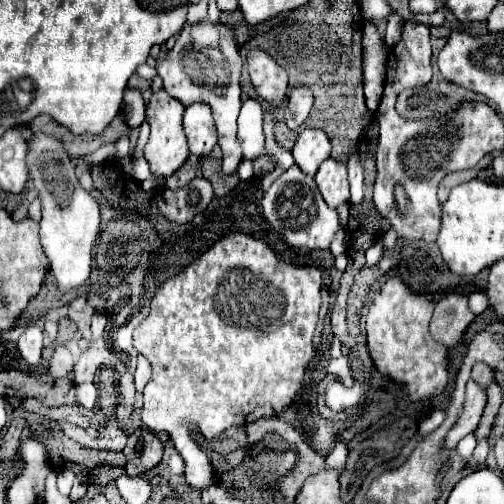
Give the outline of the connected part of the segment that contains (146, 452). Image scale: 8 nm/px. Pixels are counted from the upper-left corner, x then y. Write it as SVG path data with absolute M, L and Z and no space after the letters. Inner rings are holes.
M138 428L128 436L128 444L122 452L126 456L126 472L140 476L162 460L162 442L150 430Z

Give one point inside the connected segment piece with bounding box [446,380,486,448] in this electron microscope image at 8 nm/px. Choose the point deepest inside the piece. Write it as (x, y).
(475, 396)

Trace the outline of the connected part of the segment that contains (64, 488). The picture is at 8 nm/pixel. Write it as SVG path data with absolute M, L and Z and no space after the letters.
M62 470L62 472L58 474L58 490L60 490L62 496L70 496L72 480L74 480L74 472L72 472L72 470Z

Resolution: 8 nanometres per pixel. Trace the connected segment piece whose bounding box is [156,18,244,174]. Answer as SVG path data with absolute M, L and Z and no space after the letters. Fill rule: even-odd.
M200 20L196 24L186 26L178 36L174 48L166 54L166 58L156 64L156 72L160 74L164 82L164 90L180 100L184 106L190 106L194 102L204 102L210 106L214 114L216 126L220 126L218 132L218 146L222 148L222 172L232 174L238 170L242 158L242 146L238 144L238 130L236 130L236 118L242 106L242 90L240 90L240 74L242 74L242 56L238 52L234 32L220 24Z

